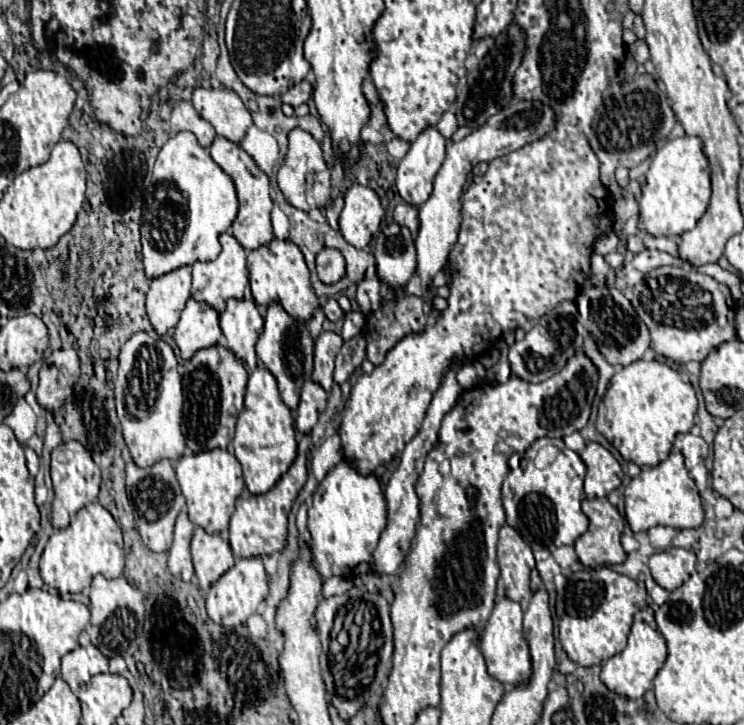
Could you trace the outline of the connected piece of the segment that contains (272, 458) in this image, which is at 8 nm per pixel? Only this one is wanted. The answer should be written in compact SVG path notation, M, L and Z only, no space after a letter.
M257 367L249 377L245 409L241 411L237 421L233 451L243 467L243 479L251 495L267 493L281 479L281 475L287 473L287 469L297 457L293 415L279 395L277 381L265 367Z

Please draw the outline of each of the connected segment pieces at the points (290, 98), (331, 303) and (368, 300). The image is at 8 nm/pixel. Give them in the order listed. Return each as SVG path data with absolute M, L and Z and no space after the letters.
M303 79L301 83L293 85L287 93L283 93L281 99L283 99L283 103L289 103L291 107L299 107L301 103L307 103L311 99L311 91L313 91L311 83L307 79Z
M325 299L325 303L323 303L323 313L325 313L327 319L331 319L331 321L337 321L337 319L343 317L343 311L341 311L341 307L339 307L339 303L337 303L335 299Z
M375 275L373 279L361 279L361 283L357 285L357 307L361 313L371 313L379 307L381 297L379 297L379 289L381 289L381 281Z

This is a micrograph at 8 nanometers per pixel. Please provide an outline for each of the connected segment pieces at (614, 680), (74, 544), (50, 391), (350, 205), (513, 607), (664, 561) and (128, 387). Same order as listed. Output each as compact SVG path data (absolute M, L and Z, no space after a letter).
M637 619L631 627L629 633L629 643L627 647L621 651L621 655L615 655L611 659L607 659L601 667L601 681L615 693L625 695L629 699L639 699L643 697L643 693L647 689L651 689L653 679L657 675L657 671L663 667L667 659L667 643L661 637L661 633L653 627L649 627L645 621Z
M89 503L79 509L67 529L59 529L49 537L49 543L41 555L39 571L45 585L59 589L61 593L81 593L89 587L93 575L101 573L107 579L115 579L123 573L125 553L121 527L113 515L99 503Z
M75 349L53 351L39 371L37 403L47 411L57 411L65 405L67 395L73 391L81 373Z
M353 185L345 191L345 207L339 215L339 231L347 243L363 249L379 231L385 211L377 193L363 185Z
M497 599L491 617L487 619L481 635L481 651L485 655L485 663L489 675L507 685L525 685L531 679L531 655L527 639L523 637L523 611L519 603L511 599Z
M671 547L655 553L649 559L649 569L653 579L667 591L681 587L689 575L695 571L695 553L679 547Z
M145 331L135 333L121 349L119 373L113 387L123 437L137 467L151 467L161 459L177 461L187 453L181 433L181 375L175 353L165 341L155 341Z

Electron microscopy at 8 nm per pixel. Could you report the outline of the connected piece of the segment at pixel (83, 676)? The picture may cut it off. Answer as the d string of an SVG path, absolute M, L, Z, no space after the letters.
M77 647L61 659L61 677L67 681L71 691L79 691L97 673L107 673L107 657L97 651L97 647Z

